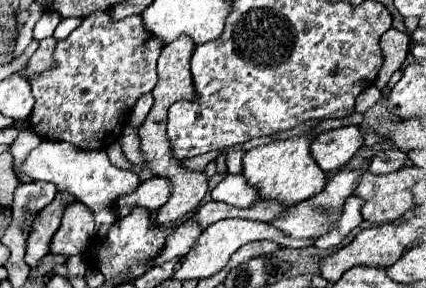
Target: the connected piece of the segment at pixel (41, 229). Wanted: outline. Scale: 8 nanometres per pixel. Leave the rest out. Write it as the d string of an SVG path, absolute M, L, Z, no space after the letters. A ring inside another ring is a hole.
M57 192L55 200L39 212L39 216L37 216L37 220L33 224L33 230L29 234L29 240L27 240L25 262L29 266L37 266L39 260L45 254L49 254L49 242L51 242L55 230L61 224L61 216L63 216L67 204L71 204L71 202L73 202L73 196Z

